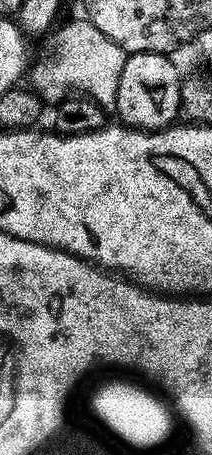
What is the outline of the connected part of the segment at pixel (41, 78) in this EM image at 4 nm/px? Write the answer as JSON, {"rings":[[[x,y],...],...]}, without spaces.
{"rings":[[[85,18],[70,20],[60,28],[53,33],[54,53],[43,64],[33,65],[33,91],[46,102],[58,102],[71,94],[81,94],[91,96],[97,104],[107,110],[113,109],[118,103],[120,74],[126,65],[128,53],[116,46],[112,38],[100,34],[100,30],[96,30],[96,26]]]}

